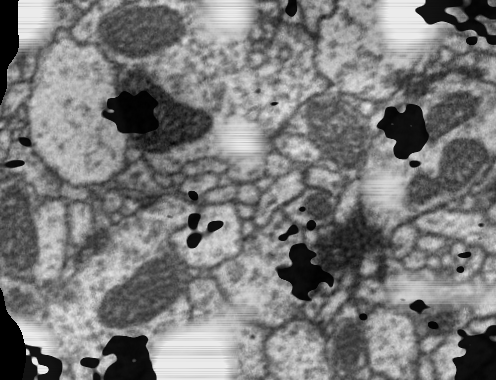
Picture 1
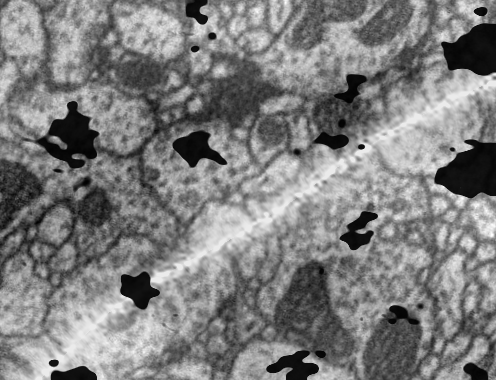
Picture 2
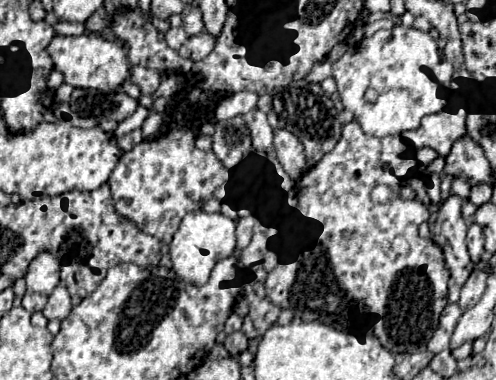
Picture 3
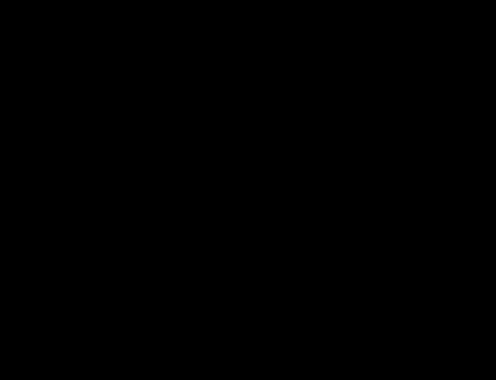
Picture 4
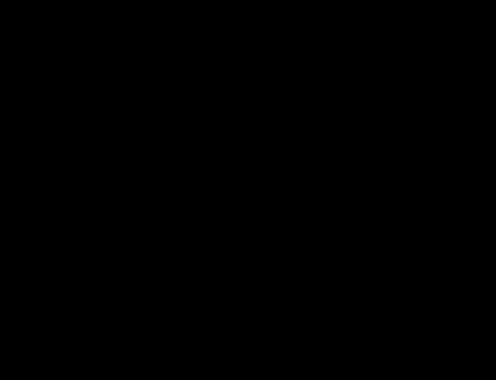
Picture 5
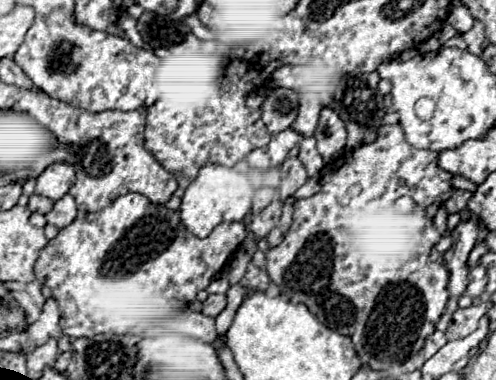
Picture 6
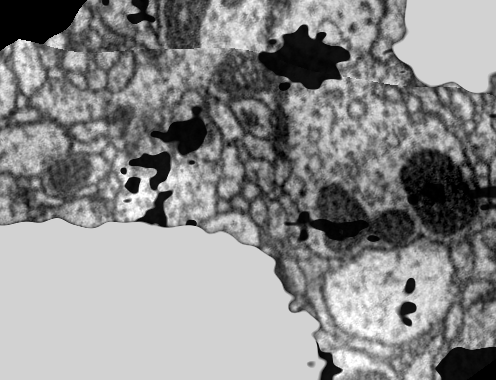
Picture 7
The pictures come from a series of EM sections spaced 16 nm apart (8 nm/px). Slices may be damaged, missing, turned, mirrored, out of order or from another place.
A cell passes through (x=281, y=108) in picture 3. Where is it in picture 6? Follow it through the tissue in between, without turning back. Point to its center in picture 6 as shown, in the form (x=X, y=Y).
(x=354, y=97)

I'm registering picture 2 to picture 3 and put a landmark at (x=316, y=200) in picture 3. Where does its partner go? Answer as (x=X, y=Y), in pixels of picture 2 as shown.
(x=324, y=223)

